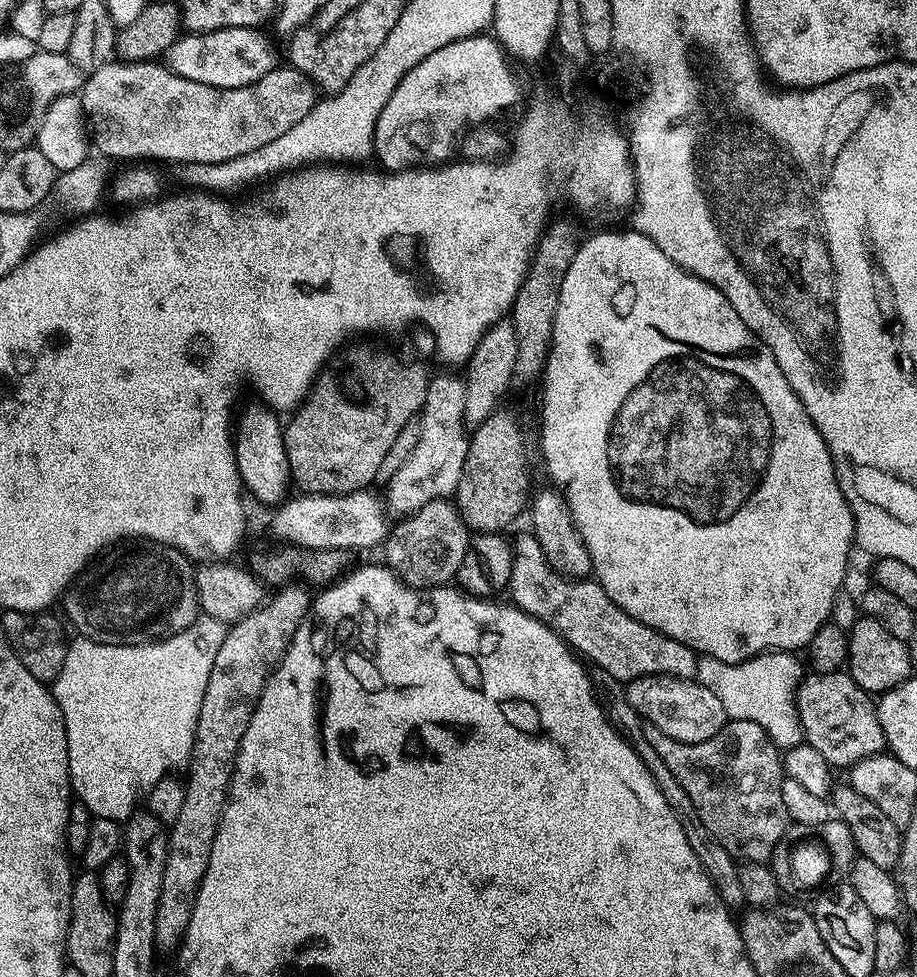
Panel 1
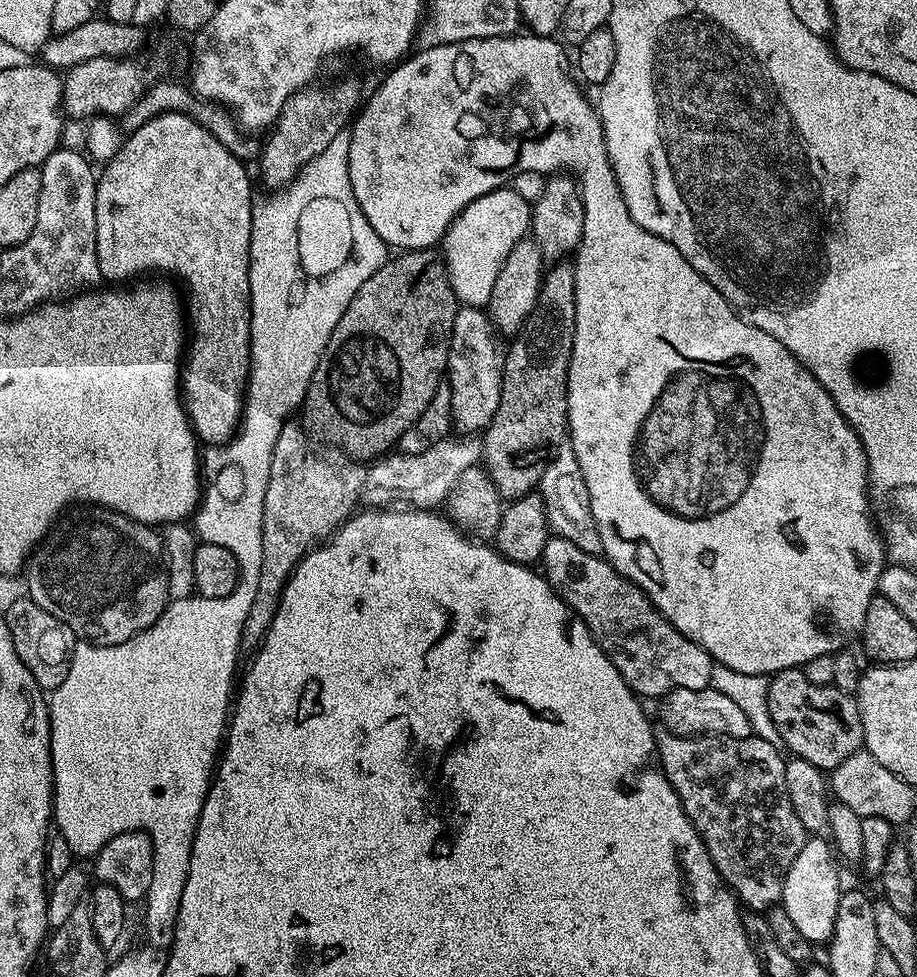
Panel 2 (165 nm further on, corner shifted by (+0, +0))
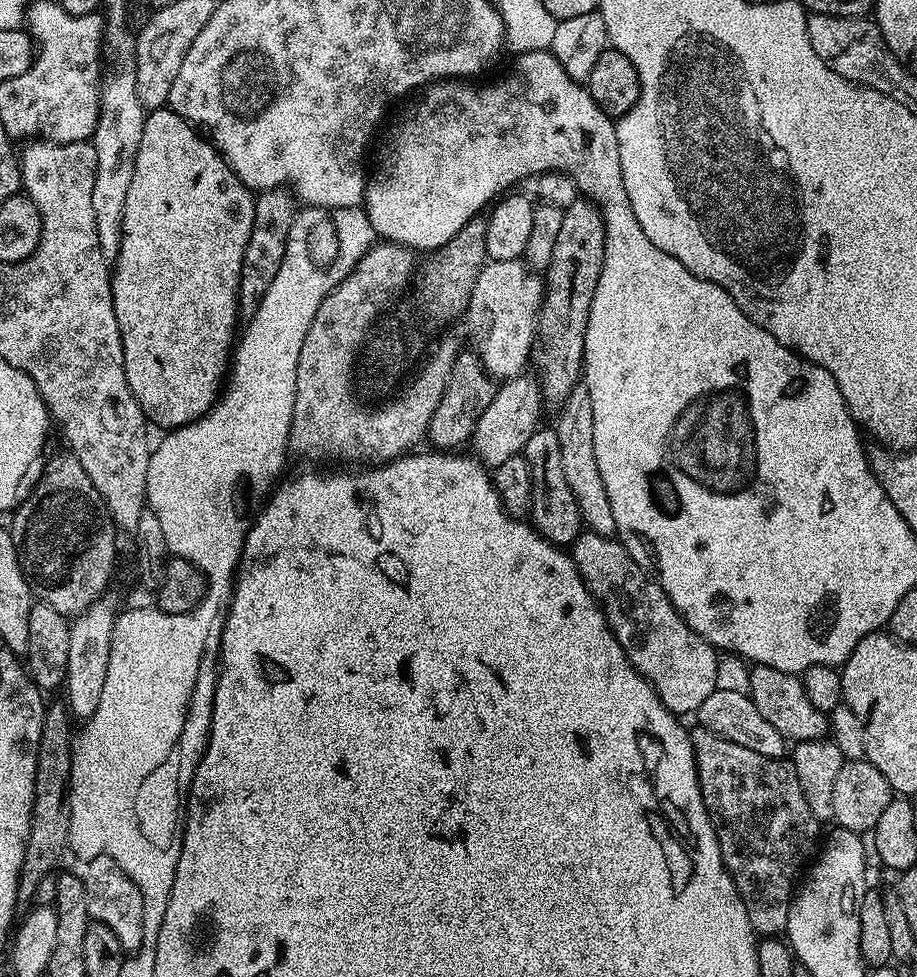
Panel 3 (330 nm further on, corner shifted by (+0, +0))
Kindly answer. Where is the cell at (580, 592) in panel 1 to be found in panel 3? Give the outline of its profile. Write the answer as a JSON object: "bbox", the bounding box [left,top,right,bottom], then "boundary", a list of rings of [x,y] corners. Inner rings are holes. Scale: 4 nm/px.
{"bbox":[570,530,717,716],"boundary":[[[584,530],[570,545],[570,555],[634,670],[675,716],[699,713],[702,702],[717,689],[717,649],[682,619],[659,582],[630,558],[619,539]]]}

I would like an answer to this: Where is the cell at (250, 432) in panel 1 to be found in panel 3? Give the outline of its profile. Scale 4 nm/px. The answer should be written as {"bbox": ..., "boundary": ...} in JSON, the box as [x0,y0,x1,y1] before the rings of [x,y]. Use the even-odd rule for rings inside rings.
{"bbox":[110,106,256,430],"boundary":[[[167,106],[151,109],[145,115],[142,143],[138,146],[138,158],[134,162],[134,179],[130,182],[130,190],[126,190],[126,210],[122,218],[122,246],[110,272],[114,314],[118,318],[118,330],[124,347],[126,382],[142,410],[144,419],[149,425],[156,427],[157,424],[160,430],[171,430],[180,428],[183,424],[193,424],[195,420],[205,416],[212,409],[212,405],[216,403],[222,391],[226,373],[230,368],[230,357],[234,351],[234,339],[238,332],[236,303],[242,274],[242,254],[246,254],[246,242],[250,242],[250,230],[254,226],[256,196],[253,189],[247,188],[236,177],[234,170],[220,155],[220,151],[211,139],[204,137],[203,140],[199,134],[201,135],[193,125]]]}

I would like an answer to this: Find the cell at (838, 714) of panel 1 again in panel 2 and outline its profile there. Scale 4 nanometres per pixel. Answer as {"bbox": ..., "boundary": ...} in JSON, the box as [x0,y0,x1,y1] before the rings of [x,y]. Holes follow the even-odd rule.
{"bbox":[768,668,864,770],"boundary":[[[787,668],[775,673],[768,681],[770,718],[778,726],[780,744],[789,748],[793,757],[810,762],[822,770],[842,766],[850,754],[864,748],[862,714],[855,695],[846,693],[840,686],[815,684],[799,668]]]}

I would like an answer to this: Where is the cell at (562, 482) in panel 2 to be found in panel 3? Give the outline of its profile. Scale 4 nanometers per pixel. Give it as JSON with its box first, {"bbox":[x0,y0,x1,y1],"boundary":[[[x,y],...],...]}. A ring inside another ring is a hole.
{"bbox":[554,382,616,536],"boundary":[[[583,382],[562,401],[560,417],[554,421],[558,434],[558,446],[562,446],[562,470],[574,498],[578,502],[580,519],[589,532],[603,536],[616,536],[614,513],[610,510],[610,498],[606,495],[606,486],[602,482],[602,473],[598,470],[598,461],[594,458],[594,406],[590,402],[588,387]]]}

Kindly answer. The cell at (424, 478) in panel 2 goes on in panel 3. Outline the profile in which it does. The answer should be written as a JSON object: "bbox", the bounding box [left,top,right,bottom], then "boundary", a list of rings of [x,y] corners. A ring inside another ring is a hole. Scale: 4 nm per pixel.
{"bbox":[470,374,545,470],"boundary":[[[521,374],[512,380],[505,380],[497,387],[490,406],[478,418],[478,422],[472,428],[470,448],[478,457],[481,464],[489,470],[494,470],[506,462],[506,458],[514,458],[521,455],[530,442],[530,434],[541,427],[540,404],[545,403],[544,393],[539,379],[535,375]]]}

